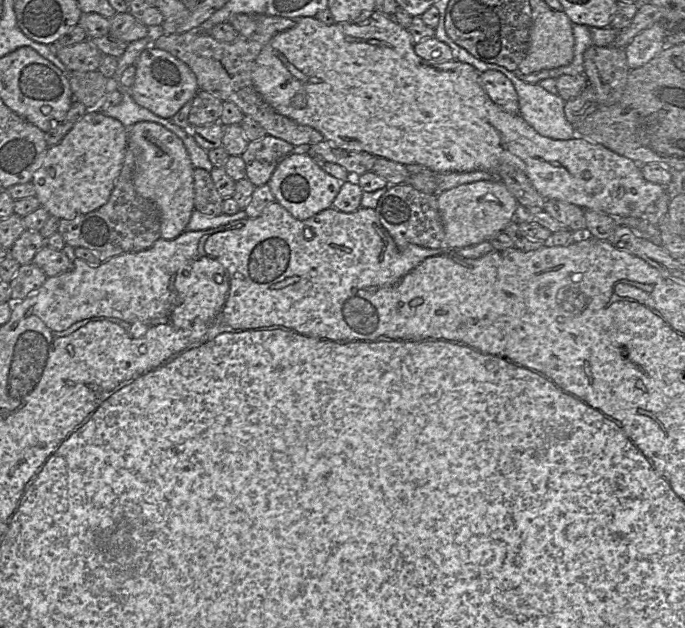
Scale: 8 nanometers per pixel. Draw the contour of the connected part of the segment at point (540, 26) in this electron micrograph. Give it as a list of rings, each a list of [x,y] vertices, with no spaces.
[[[561,11],[534,15],[529,49],[519,65],[522,74],[568,66],[574,58],[573,23]]]

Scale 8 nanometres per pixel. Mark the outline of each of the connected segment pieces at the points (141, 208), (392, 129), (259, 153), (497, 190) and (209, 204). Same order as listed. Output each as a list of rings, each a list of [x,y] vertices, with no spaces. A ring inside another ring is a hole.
[[[127,147],[121,172],[108,202],[90,213],[74,219],[60,219],[58,233],[66,245],[93,251],[101,262],[113,257],[137,253],[150,248],[161,238],[160,213],[150,200],[139,195],[133,185],[134,156]]]
[[[374,11],[371,16],[363,18],[357,23],[335,23],[326,25],[316,17],[304,17],[297,20],[297,24],[288,30],[275,35],[258,55],[252,72],[255,88],[264,101],[277,113],[290,118],[301,125],[310,126],[319,131],[324,140],[333,142],[336,146],[347,151],[367,152],[377,157],[383,157],[404,165],[418,164],[425,166],[435,173],[486,171],[498,173],[504,164],[514,165],[521,169],[530,179],[537,191],[545,199],[556,199],[583,209],[602,212],[615,218],[642,217],[650,204],[667,192],[667,188],[647,181],[642,175],[639,164],[620,155],[599,143],[584,138],[569,140],[555,140],[540,135],[529,125],[520,114],[511,114],[495,104],[485,92],[481,72],[468,63],[458,60],[447,62],[432,62],[419,57],[415,52],[415,43],[407,29],[399,25],[393,17]]]
[[[271,135],[250,141],[241,155],[246,165],[246,178],[255,187],[267,184],[279,163],[294,150],[292,144]]]
[[[477,181],[449,189],[437,196],[448,247],[460,249],[489,241],[514,220],[519,203],[502,181]]]
[[[195,168],[194,172],[195,209],[208,217],[223,214],[223,200],[217,192],[210,172]]]

